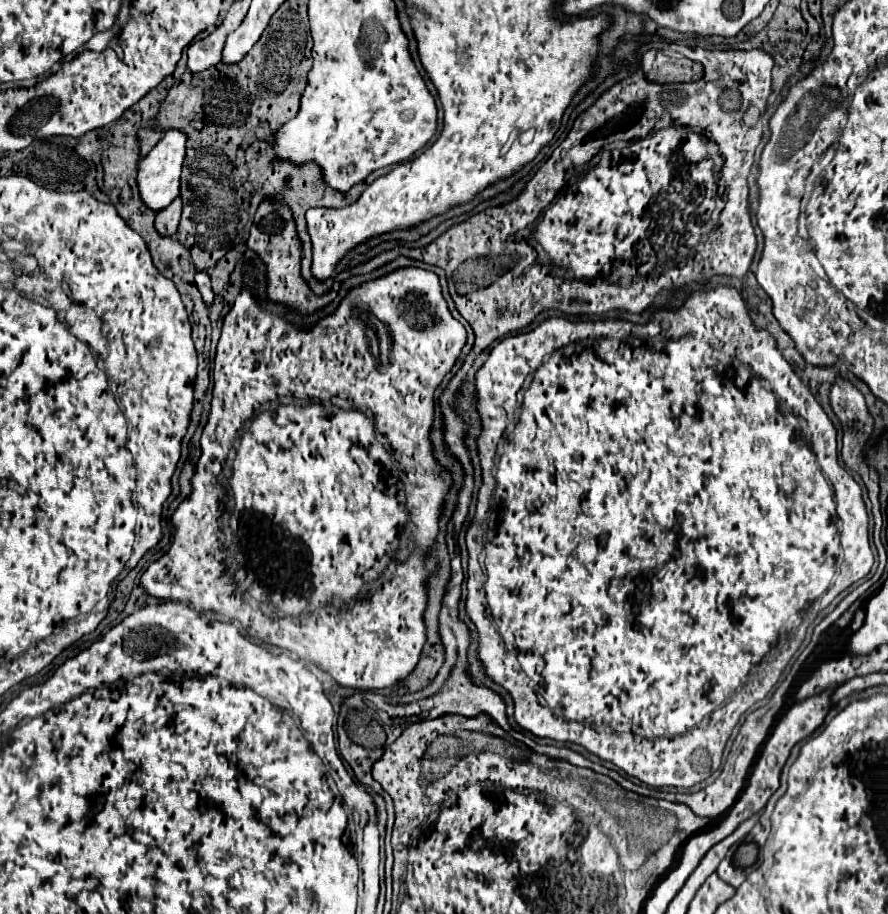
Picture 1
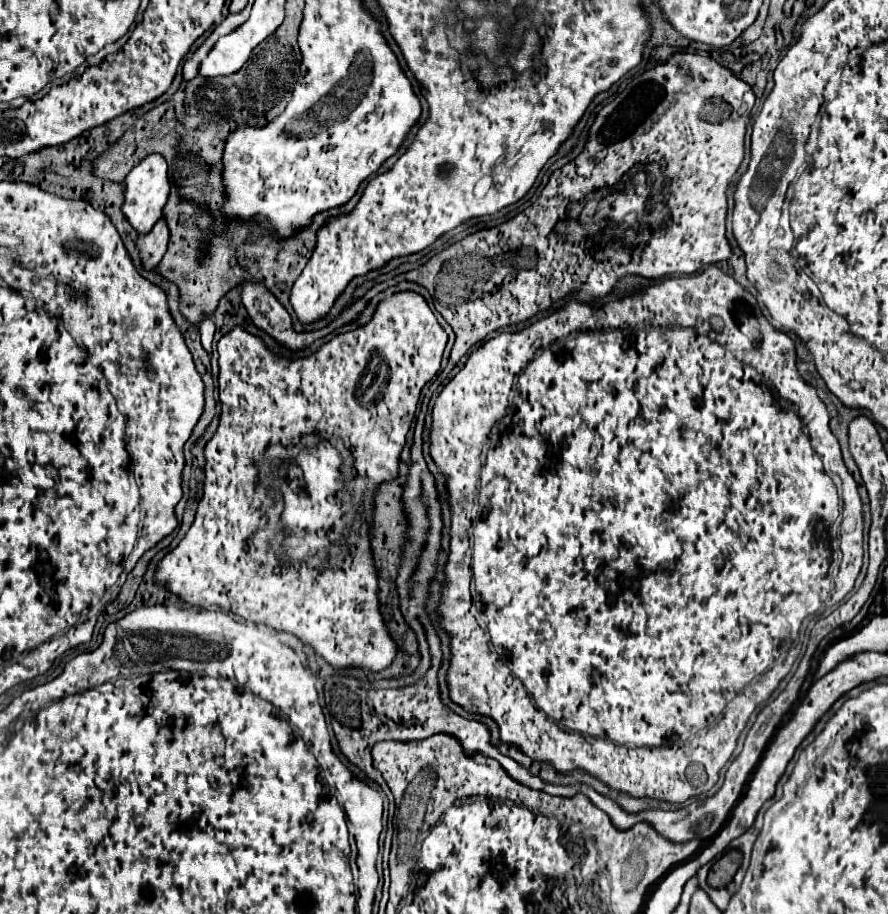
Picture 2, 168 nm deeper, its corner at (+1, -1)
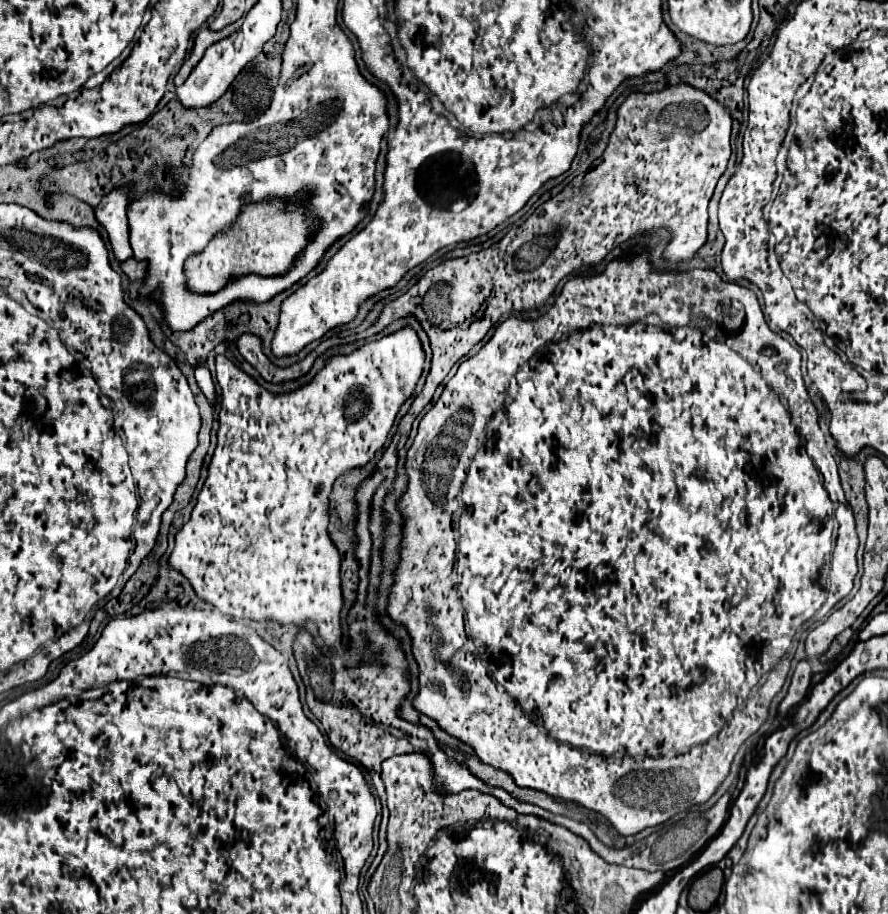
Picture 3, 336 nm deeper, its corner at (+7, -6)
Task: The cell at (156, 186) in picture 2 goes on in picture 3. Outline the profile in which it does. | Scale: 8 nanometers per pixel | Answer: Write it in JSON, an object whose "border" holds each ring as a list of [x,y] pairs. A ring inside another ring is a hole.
{"border":[[[115,188],[95,208],[95,220],[107,230],[111,250],[119,262],[133,258],[133,250],[129,248],[129,230],[125,224],[125,204],[129,204],[127,198],[129,188]]]}

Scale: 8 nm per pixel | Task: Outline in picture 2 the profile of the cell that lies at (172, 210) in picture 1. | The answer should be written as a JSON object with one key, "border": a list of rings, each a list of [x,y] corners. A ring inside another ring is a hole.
{"border":[[[159,219],[149,233],[141,235],[139,251],[141,251],[143,265],[147,269],[153,269],[155,265],[159,265],[159,261],[163,259],[163,255],[167,251],[167,243],[169,243],[169,227],[167,227],[165,219]]]}

